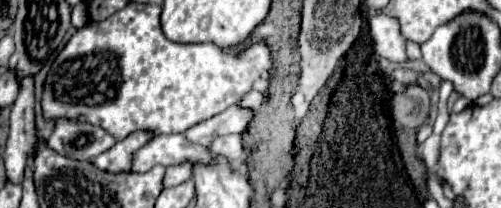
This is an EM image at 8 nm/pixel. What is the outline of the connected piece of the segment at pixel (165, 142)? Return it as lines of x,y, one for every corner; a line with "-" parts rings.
182,133
178,135
158,135
152,137
144,147
134,151
132,159
132,171
144,173
152,169
154,165
176,165
178,161
210,161
212,151
202,149
200,145
194,145
186,141

